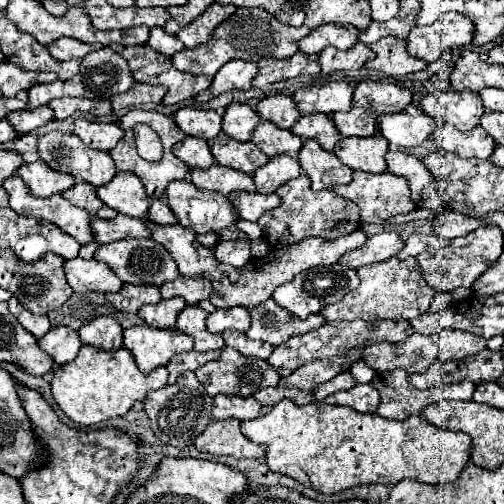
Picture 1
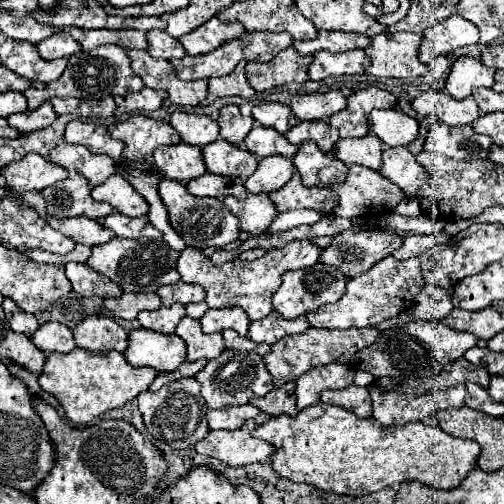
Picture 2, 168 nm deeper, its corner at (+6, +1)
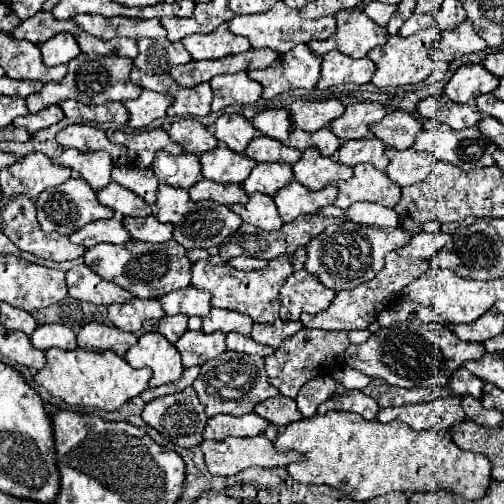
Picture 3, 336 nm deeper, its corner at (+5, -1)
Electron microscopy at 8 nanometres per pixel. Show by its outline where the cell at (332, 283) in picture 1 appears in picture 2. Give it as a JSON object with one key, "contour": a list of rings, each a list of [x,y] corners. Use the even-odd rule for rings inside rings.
{"contour":[[[313,264],[313,266],[301,268],[301,270],[289,270],[283,274],[281,286],[273,294],[273,306],[283,318],[287,318],[287,320],[297,318],[309,310],[319,310],[325,304],[337,302],[341,298],[341,294],[345,294],[345,284],[347,284],[347,278],[333,266]]]}

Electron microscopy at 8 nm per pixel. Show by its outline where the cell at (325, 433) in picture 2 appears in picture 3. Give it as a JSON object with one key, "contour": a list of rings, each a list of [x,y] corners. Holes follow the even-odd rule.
{"contour":[[[326,412],[314,414],[312,418],[302,418],[284,428],[274,440],[274,448],[280,452],[296,450],[306,460],[292,462],[286,466],[288,476],[300,484],[328,484],[352,500],[370,500],[388,492],[436,492],[446,490],[458,494],[468,500],[478,500],[486,494],[486,486],[490,484],[490,460],[478,452],[466,452],[458,448],[450,436],[450,432],[424,430],[416,432],[410,426],[394,420],[390,424],[380,424],[376,420],[364,420],[354,412]]]}

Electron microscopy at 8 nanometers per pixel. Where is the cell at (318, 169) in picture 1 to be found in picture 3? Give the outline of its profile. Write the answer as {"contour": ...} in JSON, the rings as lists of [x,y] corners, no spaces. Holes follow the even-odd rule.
{"contour":[[[316,148],[304,150],[300,160],[292,166],[294,176],[308,190],[322,190],[326,184],[336,184],[340,180],[352,178],[352,168],[322,156]]]}

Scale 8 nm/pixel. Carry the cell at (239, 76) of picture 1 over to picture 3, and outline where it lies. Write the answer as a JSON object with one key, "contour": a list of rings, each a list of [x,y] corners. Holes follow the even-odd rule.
{"contour":[[[246,72],[242,74],[226,74],[210,80],[214,100],[212,100],[212,112],[218,112],[230,104],[252,104],[260,98],[262,86],[248,78]]]}

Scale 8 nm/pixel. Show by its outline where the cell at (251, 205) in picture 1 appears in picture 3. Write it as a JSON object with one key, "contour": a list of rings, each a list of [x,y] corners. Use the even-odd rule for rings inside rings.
{"contour":[[[254,192],[254,194],[250,194],[246,204],[232,204],[228,208],[232,212],[236,212],[242,218],[242,222],[252,224],[262,230],[278,230],[282,226],[282,220],[280,220],[280,214],[276,210],[272,196]]]}

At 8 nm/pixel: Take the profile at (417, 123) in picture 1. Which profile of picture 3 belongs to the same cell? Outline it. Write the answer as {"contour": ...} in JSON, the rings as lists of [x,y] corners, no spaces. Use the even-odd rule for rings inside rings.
{"contour":[[[396,110],[386,114],[380,122],[370,126],[370,132],[380,138],[388,148],[410,148],[416,140],[416,134],[422,130],[422,124],[416,116]]]}

